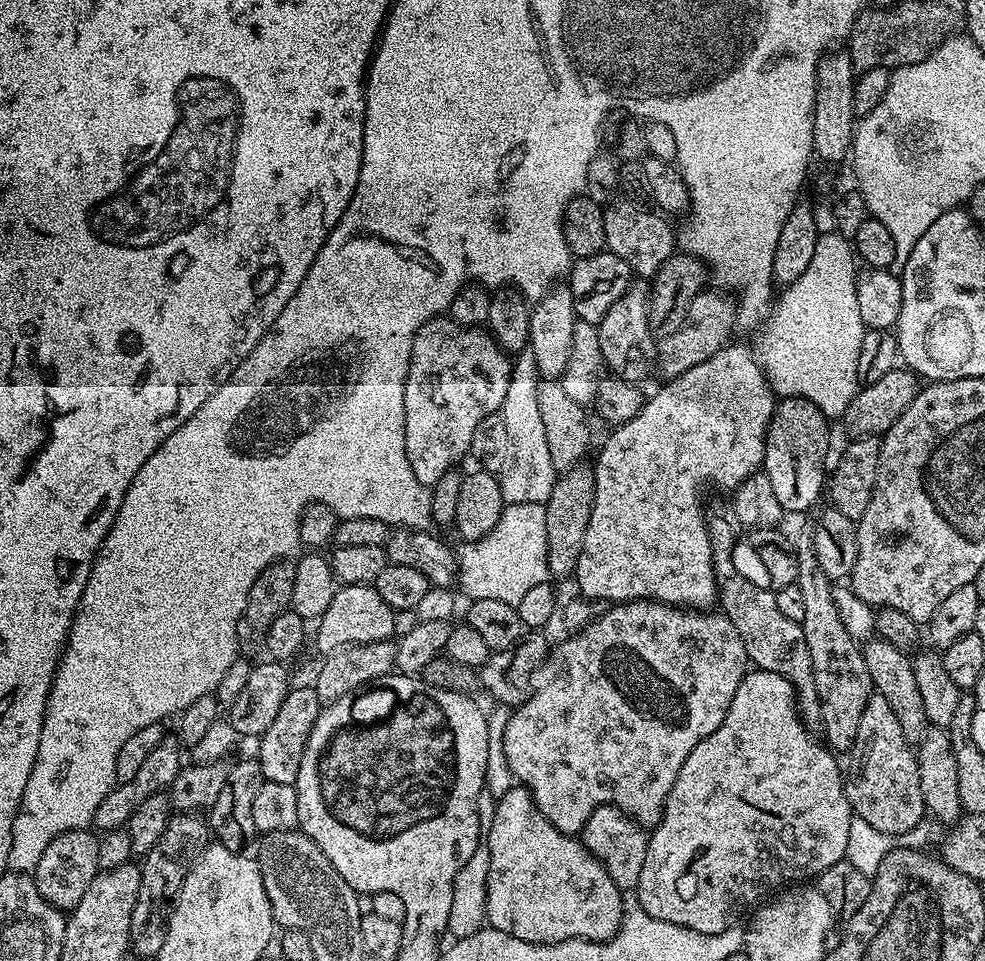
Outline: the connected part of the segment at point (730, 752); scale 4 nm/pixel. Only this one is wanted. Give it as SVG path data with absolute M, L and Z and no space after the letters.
M749 670L749 672L744 675L742 682L738 686L738 690L734 690L734 702L730 702L730 710L726 710L726 718L722 718L722 726L718 726L718 730L714 730L714 734L710 734L702 742L698 742L698 746L694 746L694 750L690 750L690 754L686 758L686 762L682 762L682 770L678 770L678 778L674 778L674 786L670 786L670 794L664 803L664 812L662 815L660 815L660 821L658 821L657 824L651 829L648 837L648 849L646 850L646 863L642 866L642 878L638 878L638 882L636 883L636 887L634 889L634 895L640 899L637 900L638 907L640 907L642 911L644 911L646 914L650 914L654 918L662 918L662 922L670 922L671 924L677 924L683 928L698 930L698 934L722 934L722 930L730 930L731 928L737 927L737 925L741 923L740 915L742 915L744 911L747 913L749 909L753 907L753 905L755 905L757 902L763 901L769 894L775 893L777 890L788 886L783 886L783 884L788 884L791 882L791 880L800 880L796 882L811 881L808 880L811 878L811 876L812 879L819 877L820 873L826 871L830 866L834 866L834 862L845 859L846 841L850 838L850 822L852 821L854 815L850 802L844 793L845 777L842 775L842 768L839 768L839 766L836 765L835 758L837 759L837 757L833 755L833 753L829 751L829 749L825 747L825 745L821 743L819 739L816 741L812 736L815 735L813 735L810 729L804 725L804 721L800 718L799 711L796 707L796 693L792 690L792 684L786 678L784 678L782 674L761 672L759 670Z

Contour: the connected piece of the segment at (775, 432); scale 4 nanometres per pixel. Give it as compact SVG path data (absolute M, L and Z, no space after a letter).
M785 396L777 403L776 409L772 411L772 421L768 424L768 433L766 434L766 442L764 443L764 462L762 470L770 478L770 483L773 486L774 494L778 498L778 502L784 507L785 513L792 514L792 512L804 512L816 499L819 498L820 492L825 491L826 488L826 468L824 472L824 459L828 456L828 424L830 424L829 417L822 414L822 410L818 410L818 406L814 406L814 402L810 402L806 398L798 398L797 396Z

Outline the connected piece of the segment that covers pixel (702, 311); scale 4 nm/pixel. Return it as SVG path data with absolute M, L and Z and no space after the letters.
M705 290L699 292L690 302L688 316L684 320L681 328L672 328L669 336L660 336L658 340L658 372L664 375L665 381L672 380L676 376L686 374L693 366L698 366L698 362L706 362L718 350L722 350L724 345L733 339L732 327L738 321L738 304L735 299L727 300L725 293L720 290Z

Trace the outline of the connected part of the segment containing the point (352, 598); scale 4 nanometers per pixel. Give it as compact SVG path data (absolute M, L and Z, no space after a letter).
M346 584L337 587L326 614L322 614L316 628L316 648L320 654L331 654L349 644L365 644L368 641L392 640L397 635L396 609L382 602L382 594L372 584Z

